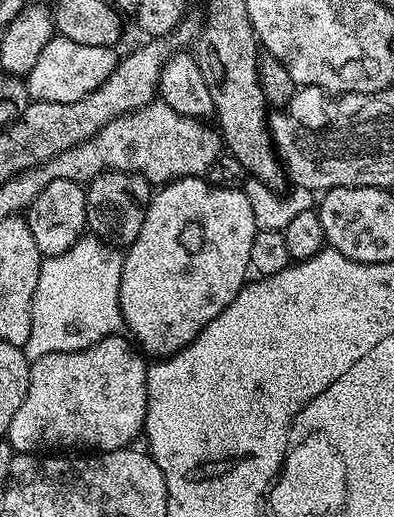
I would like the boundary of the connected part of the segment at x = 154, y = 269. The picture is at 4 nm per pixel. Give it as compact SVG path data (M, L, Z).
M192 176L172 180L154 191L143 218L143 230L139 230L139 238L124 253L119 282L121 319L142 353L153 358L175 355L235 302L247 283L245 275L251 272L251 242L257 232L254 211L241 188L224 188Z

